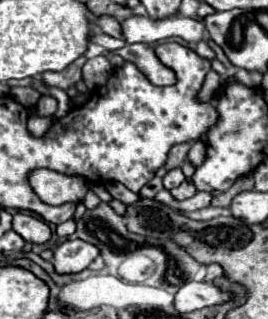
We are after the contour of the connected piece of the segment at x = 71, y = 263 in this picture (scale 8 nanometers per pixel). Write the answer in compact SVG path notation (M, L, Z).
M81 239L63 241L57 245L53 255L53 265L57 273L77 273L89 267L89 263L99 255L99 249L91 243L83 243Z

